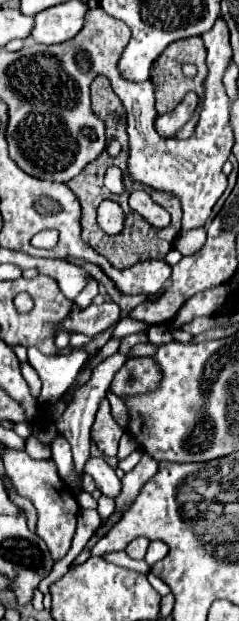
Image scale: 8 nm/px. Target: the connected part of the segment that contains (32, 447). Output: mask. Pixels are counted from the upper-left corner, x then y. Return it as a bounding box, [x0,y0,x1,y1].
[25,435,51,459]

